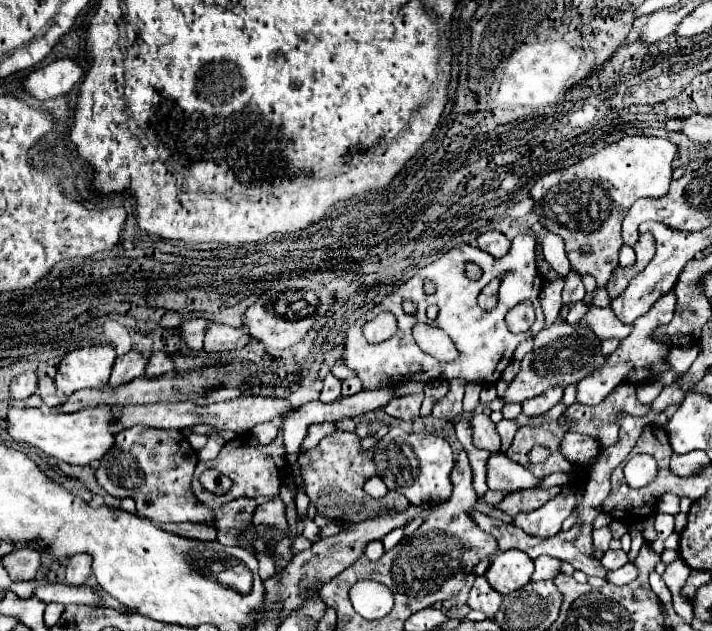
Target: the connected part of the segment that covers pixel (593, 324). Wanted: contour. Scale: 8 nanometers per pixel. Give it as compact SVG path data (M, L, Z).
M590 307L590 311L580 319L582 325L588 325L598 339L610 339L610 337L616 337L616 339L624 339L632 333L632 325L626 325L626 323L620 323L612 311L604 311L604 309L598 309L598 307Z

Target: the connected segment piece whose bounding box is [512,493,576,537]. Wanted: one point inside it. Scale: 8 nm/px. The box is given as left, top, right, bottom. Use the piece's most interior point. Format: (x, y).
(544, 522)

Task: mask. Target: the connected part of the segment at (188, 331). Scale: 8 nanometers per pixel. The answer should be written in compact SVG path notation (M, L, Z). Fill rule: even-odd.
M188 319L178 327L178 335L188 345L188 349L192 349L192 351L202 349L206 325L208 325L206 319Z

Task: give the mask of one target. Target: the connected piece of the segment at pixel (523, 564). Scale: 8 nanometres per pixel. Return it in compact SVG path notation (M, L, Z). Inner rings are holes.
M510 549L498 553L486 571L486 579L500 595L510 595L512 591L524 587L534 573L534 563L522 551Z

